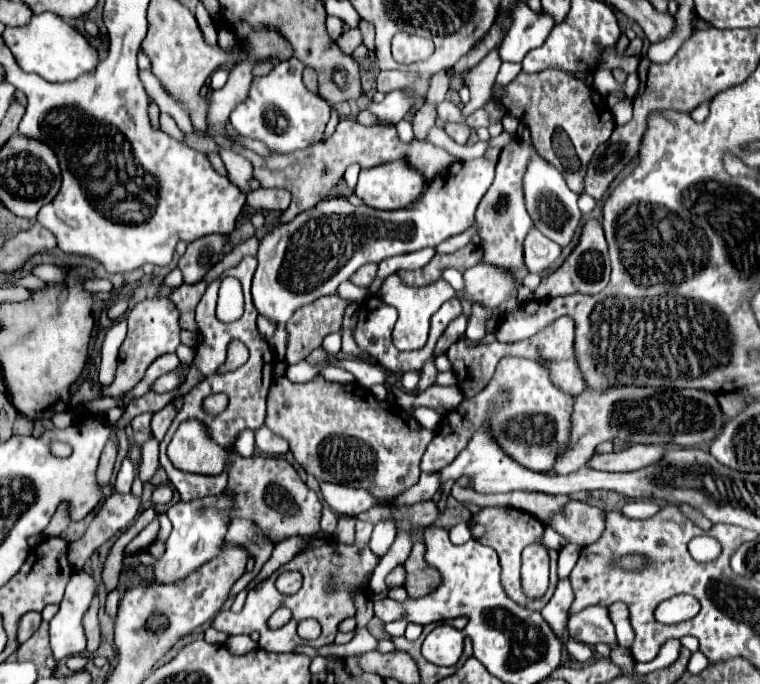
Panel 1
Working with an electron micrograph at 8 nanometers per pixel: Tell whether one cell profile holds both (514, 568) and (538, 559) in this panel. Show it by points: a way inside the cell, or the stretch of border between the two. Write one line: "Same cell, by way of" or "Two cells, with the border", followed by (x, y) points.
Two cells, with the border (543, 545), (528, 546), (522, 552), (521, 581), (523, 591), (529, 597), (537, 598), (543, 596), (548, 589), (551, 565), (549, 548)

